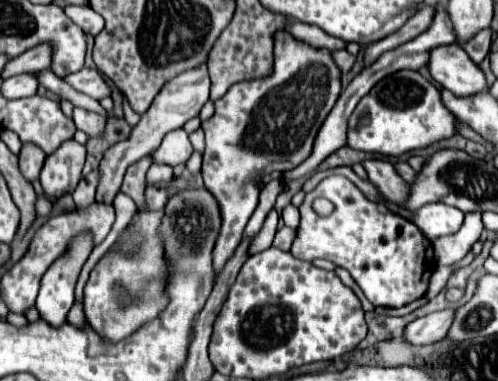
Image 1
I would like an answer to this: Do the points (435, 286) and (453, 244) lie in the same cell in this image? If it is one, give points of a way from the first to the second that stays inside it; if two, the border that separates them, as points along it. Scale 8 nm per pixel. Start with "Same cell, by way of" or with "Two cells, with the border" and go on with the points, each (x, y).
Two cells, with the border (435, 265), (455, 265), (455, 263), (462, 261), (470, 252), (472, 252)

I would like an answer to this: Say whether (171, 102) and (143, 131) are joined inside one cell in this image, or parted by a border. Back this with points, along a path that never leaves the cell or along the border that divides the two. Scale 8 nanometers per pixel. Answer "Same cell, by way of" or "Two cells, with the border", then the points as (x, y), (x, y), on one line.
Same cell, by way of (161, 116)

